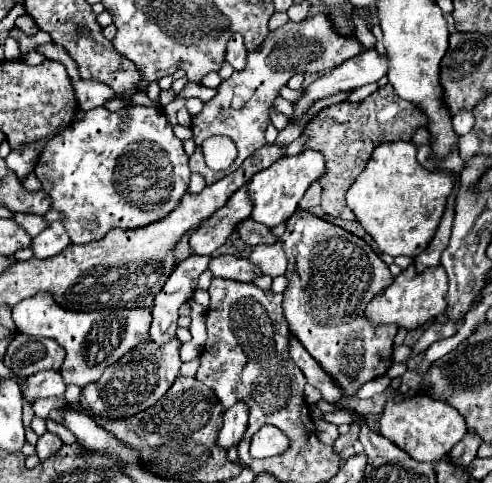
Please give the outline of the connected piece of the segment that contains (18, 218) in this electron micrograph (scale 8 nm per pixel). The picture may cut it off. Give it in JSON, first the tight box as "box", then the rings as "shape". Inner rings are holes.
{"box":[15,213,49,238],"shape":[[[15,213],[15,222],[28,234],[31,234],[31,238],[35,238],[39,232],[43,232],[49,226],[49,222],[43,216],[27,213]]]}

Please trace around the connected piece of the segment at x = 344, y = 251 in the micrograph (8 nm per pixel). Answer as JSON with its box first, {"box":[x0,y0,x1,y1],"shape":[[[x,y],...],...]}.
{"box":[281,210,397,394],"shape":[[[297,210],[287,220],[287,232],[281,238],[281,244],[289,260],[289,266],[285,272],[289,286],[283,294],[285,296],[283,310],[285,310],[285,318],[291,334],[299,338],[305,350],[335,380],[335,384],[343,390],[343,394],[357,394],[357,390],[365,382],[383,376],[393,364],[391,354],[393,354],[393,338],[397,334],[397,326],[371,324],[365,316],[365,308],[373,300],[373,296],[383,292],[385,286],[389,286],[395,278],[391,276],[387,264],[373,252],[373,248],[365,240],[313,214],[305,214],[301,210]]]}

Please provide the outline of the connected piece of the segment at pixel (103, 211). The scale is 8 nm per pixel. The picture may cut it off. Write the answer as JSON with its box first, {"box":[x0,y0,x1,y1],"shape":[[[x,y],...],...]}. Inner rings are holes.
{"box":[35,106,189,244],"shape":[[[127,106],[117,112],[93,108],[85,112],[81,122],[75,122],[59,136],[51,138],[39,156],[35,174],[43,188],[53,198],[53,210],[63,212],[63,226],[73,244],[101,240],[111,228],[141,228],[157,218],[165,218],[189,188],[189,162],[181,140],[173,134],[163,110],[153,106]]]}

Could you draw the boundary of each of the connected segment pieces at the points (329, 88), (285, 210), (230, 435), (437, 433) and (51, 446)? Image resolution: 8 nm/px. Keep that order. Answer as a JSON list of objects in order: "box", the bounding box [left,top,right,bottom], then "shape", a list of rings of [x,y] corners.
[{"box":[291,50,387,120],"shape":[[[375,50],[361,52],[357,58],[343,62],[335,70],[323,74],[313,84],[303,88],[303,96],[293,102],[291,120],[301,118],[317,100],[333,96],[337,92],[347,92],[361,88],[371,82],[379,82],[387,74],[387,56],[379,56]]]},{"box":[247,150,325,228],"shape":[[[303,150],[297,156],[285,156],[281,162],[275,162],[273,166],[265,168],[263,172],[257,172],[247,188],[253,198],[253,220],[261,222],[269,228],[285,222],[295,210],[299,200],[305,196],[307,188],[313,182],[319,182],[321,176],[325,176],[325,158],[317,150]]]},{"box":[219,402,249,448],"shape":[[[237,402],[231,406],[223,416],[223,428],[219,432],[219,442],[223,448],[231,448],[233,444],[239,444],[247,430],[249,420],[249,406],[245,402]]]},{"box":[379,392,467,462],"shape":[[[389,392],[385,410],[379,422],[381,436],[389,438],[393,444],[397,444],[401,450],[405,450],[411,458],[417,462],[437,462],[441,460],[467,432],[463,416],[449,406],[447,402],[433,400],[433,398],[421,398],[417,394],[399,394]]]},{"box":[35,432,63,460],"shape":[[[45,432],[45,434],[37,440],[35,450],[37,450],[37,456],[39,456],[41,460],[47,460],[47,458],[53,456],[61,446],[63,446],[63,442],[61,442],[61,438],[59,438],[57,434]]]}]

